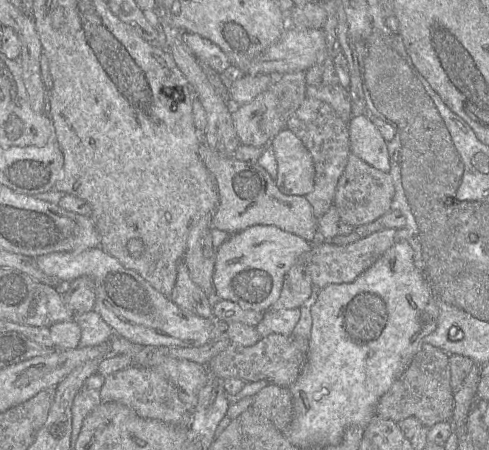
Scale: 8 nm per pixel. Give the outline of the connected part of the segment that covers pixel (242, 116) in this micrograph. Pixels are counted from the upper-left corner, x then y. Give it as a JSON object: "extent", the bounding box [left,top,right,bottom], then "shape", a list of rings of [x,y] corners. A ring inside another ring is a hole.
{"extent":[231,90,273,147],"shape":[[[265,90],[252,101],[238,105],[231,105],[231,115],[240,143],[254,147],[265,147],[273,138],[266,137],[260,129],[260,121],[266,110],[265,99],[268,90]]]}

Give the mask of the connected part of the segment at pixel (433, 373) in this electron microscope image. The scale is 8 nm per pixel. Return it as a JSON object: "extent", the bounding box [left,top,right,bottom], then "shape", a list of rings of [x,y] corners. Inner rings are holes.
{"extent":[376,342,454,428],"shape":[[[425,342],[402,375],[380,398],[376,407],[376,416],[394,422],[415,417],[428,428],[443,421],[451,421],[453,412],[454,396],[451,388],[449,355]]]}

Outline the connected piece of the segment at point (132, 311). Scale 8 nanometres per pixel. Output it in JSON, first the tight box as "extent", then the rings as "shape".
{"extent":[36,246,260,347],"shape":[[[100,246],[38,256],[36,263],[41,271],[62,286],[78,277],[90,277],[95,285],[94,310],[115,334],[133,343],[144,346],[199,347],[218,336],[227,336],[232,344],[252,346],[260,339],[254,326],[240,322],[225,324],[214,316],[204,318],[181,309],[137,272],[122,266]]]}

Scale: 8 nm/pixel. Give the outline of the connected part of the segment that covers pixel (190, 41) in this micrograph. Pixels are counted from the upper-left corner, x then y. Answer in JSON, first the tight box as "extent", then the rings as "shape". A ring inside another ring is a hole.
{"extent":[182,32,232,74],"shape":[[[183,32],[182,38],[198,61],[206,63],[219,74],[232,70],[227,55],[215,43],[195,33]]]}

